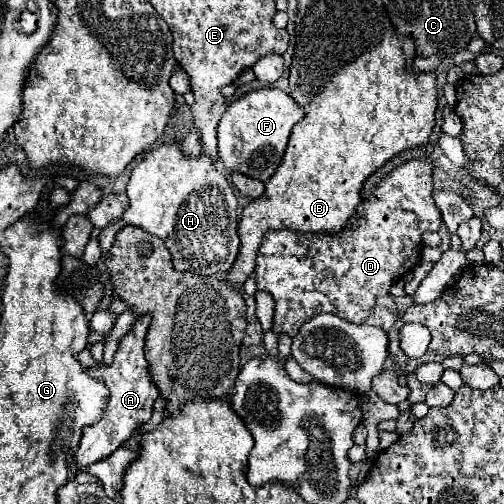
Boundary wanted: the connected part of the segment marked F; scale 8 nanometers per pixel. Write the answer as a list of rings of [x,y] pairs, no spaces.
[[[258,89],[226,107],[218,123],[218,155],[226,169],[266,183],[282,163],[292,127],[304,119],[304,109],[280,89]]]

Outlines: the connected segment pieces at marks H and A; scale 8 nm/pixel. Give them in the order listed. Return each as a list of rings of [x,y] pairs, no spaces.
[[[168,141],[164,145],[158,145],[150,149],[142,163],[132,169],[126,195],[130,199],[128,209],[124,211],[122,219],[128,225],[142,227],[144,231],[158,235],[166,241],[166,247],[172,253],[174,269],[178,271],[192,271],[200,275],[226,275],[230,267],[236,261],[240,237],[236,233],[238,229],[238,217],[236,217],[236,197],[232,193],[232,187],[228,183],[228,177],[222,173],[220,163],[212,161],[206,155],[188,157],[182,153],[178,141]]]
[[[142,315],[140,319],[136,319],[132,329],[118,341],[118,351],[114,353],[112,365],[100,367],[100,369],[87,368],[88,374],[92,377],[104,379],[106,387],[110,389],[110,399],[106,403],[106,411],[104,411],[102,419],[96,425],[88,425],[84,429],[80,447],[74,453],[76,463],[78,463],[78,473],[84,471],[86,465],[100,461],[100,459],[108,457],[108,453],[116,451],[130,435],[136,433],[136,427],[140,427],[146,419],[152,417],[152,405],[158,399],[158,389],[152,381],[150,367],[148,367],[148,361],[142,351],[150,321],[152,321],[150,315]]]

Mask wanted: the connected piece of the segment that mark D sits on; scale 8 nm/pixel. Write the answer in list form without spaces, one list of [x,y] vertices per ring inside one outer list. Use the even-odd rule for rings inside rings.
[[[422,157],[422,159],[410,159],[398,167],[394,167],[384,179],[380,179],[380,183],[376,185],[376,189],[368,195],[368,199],[362,199],[360,207],[356,209],[354,217],[348,219],[348,225],[340,231],[340,233],[326,233],[326,235],[320,235],[320,233],[296,233],[296,231],[290,231],[290,229],[278,229],[278,231],[268,231],[264,235],[264,241],[258,249],[258,257],[256,257],[256,283],[258,283],[258,289],[260,291],[268,291],[274,301],[276,301],[276,313],[274,313],[274,325],[272,325],[272,331],[276,335],[280,333],[286,333],[290,337],[294,337],[298,333],[298,329],[310,321],[312,317],[320,315],[320,313],[332,313],[332,315],[338,315],[350,323],[356,323],[356,325],[362,325],[366,321],[366,317],[370,315],[370,311],[374,309],[376,305],[376,299],[382,297],[382,295],[388,295],[388,289],[390,285],[394,285],[398,279],[402,279],[406,273],[410,273],[418,263],[420,263],[420,253],[422,253],[422,233],[424,231],[438,231],[438,227],[442,225],[442,213],[440,209],[436,207],[434,199],[432,199],[432,191],[434,191],[434,183],[432,183],[432,161],[430,157]]]

